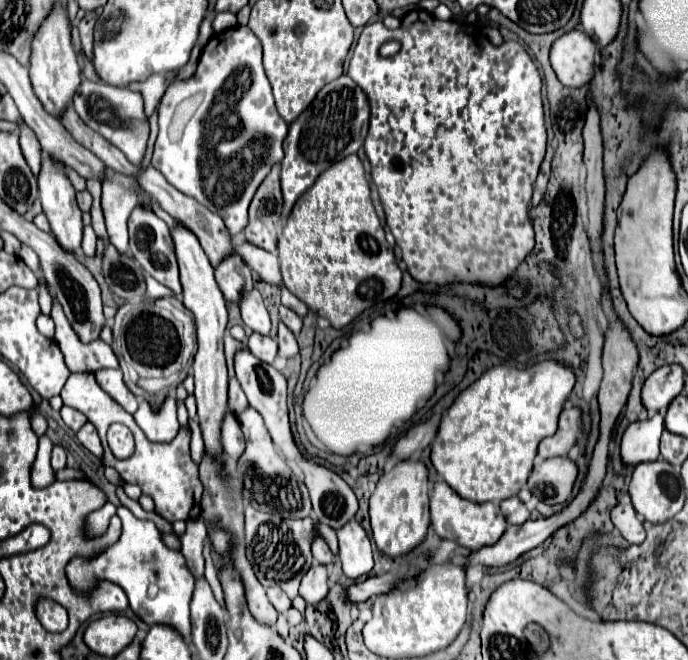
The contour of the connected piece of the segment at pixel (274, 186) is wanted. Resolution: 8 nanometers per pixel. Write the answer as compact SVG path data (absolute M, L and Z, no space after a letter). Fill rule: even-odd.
M280 164L272 168L266 180L256 190L250 204L250 220L244 228L246 240L266 252L276 250L276 228L282 214L282 190L280 190Z

